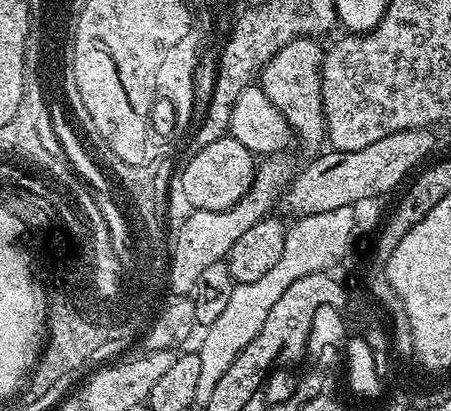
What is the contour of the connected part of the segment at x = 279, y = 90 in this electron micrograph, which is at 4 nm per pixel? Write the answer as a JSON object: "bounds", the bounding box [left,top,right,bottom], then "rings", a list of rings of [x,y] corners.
{"bounds":[260,36,326,144],"rings":[[[300,36],[297,40],[288,42],[283,48],[262,65],[260,85],[280,114],[287,119],[290,127],[296,133],[297,139],[306,144],[314,144],[317,140],[325,141],[326,119],[322,105],[322,58],[324,48],[317,39]]]}

